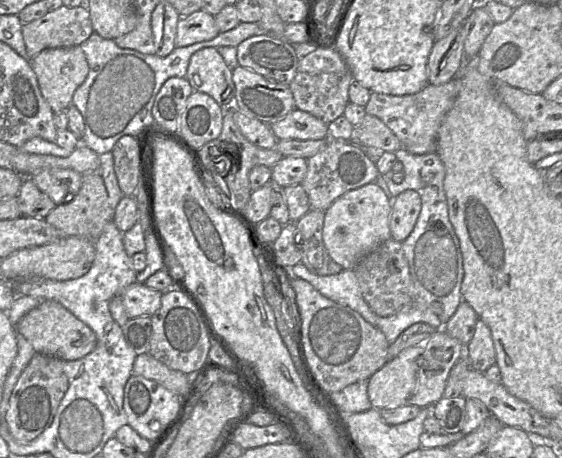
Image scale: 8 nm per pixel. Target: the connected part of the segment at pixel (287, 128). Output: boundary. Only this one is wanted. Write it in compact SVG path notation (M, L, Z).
M295 109L270 125L278 140L321 140L329 136L328 125L313 115Z

